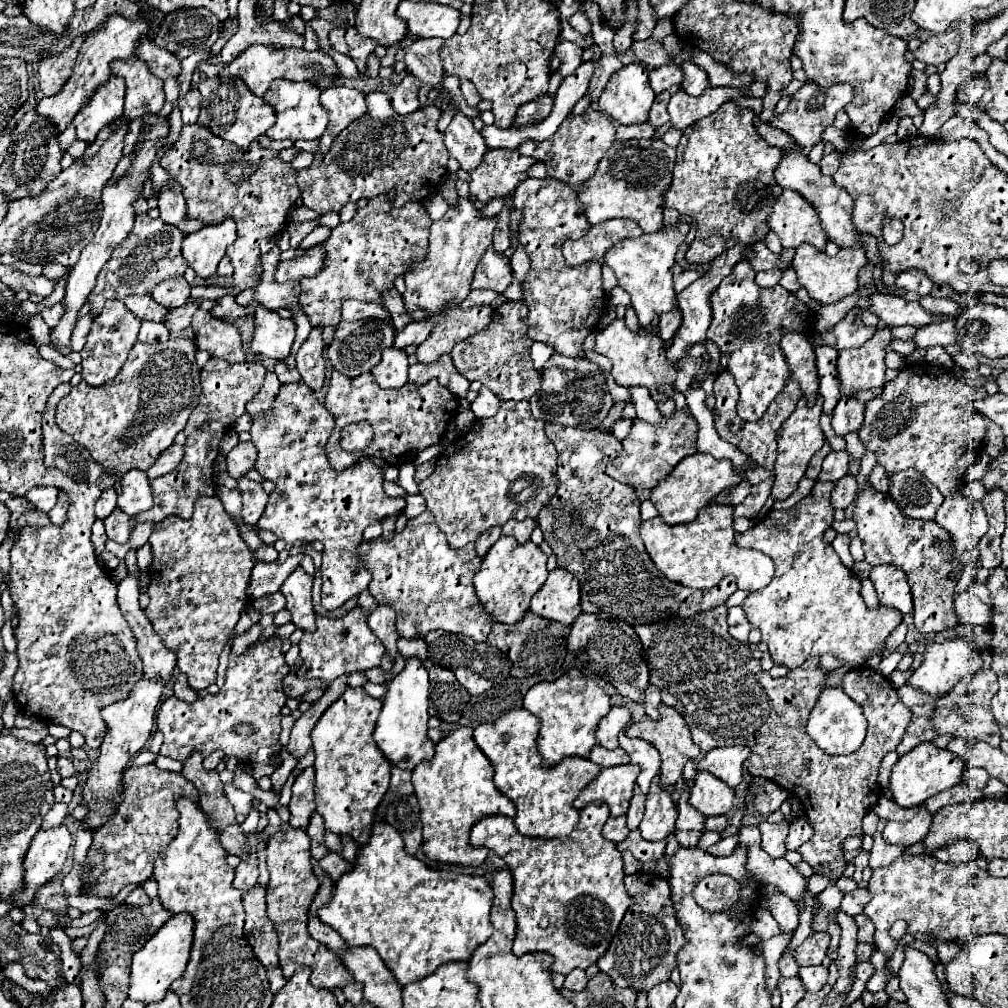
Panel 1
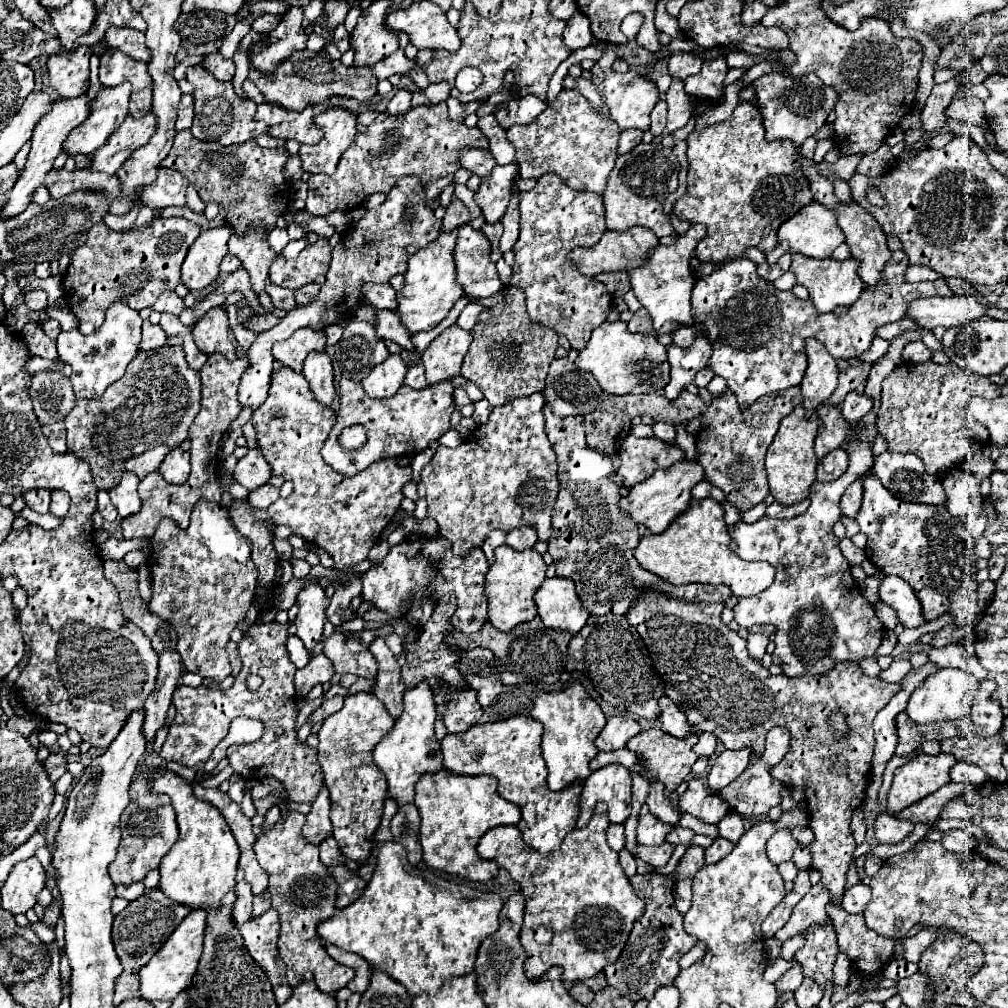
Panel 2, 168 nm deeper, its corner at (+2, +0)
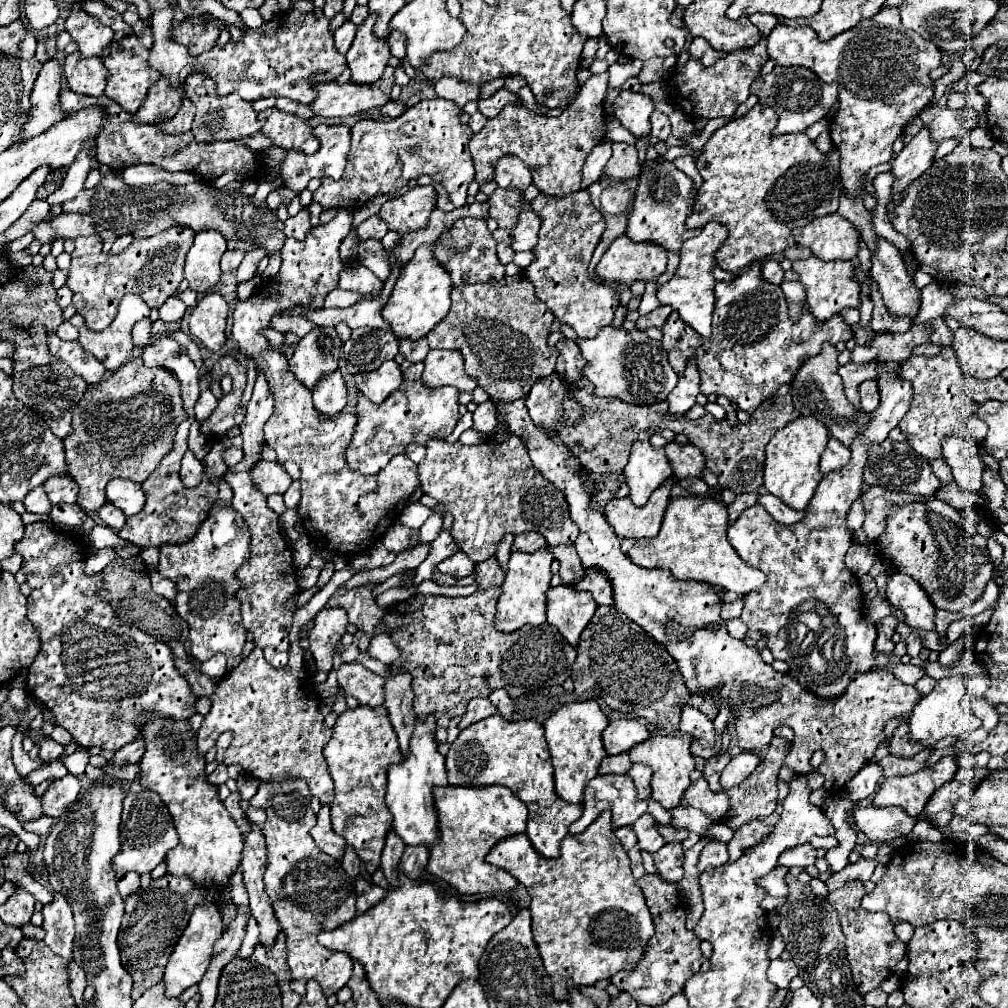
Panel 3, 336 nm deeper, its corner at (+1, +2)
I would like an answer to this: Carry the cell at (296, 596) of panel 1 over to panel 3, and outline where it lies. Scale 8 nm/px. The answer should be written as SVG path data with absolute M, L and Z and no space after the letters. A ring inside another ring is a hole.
M324 607L314 615L312 623L314 625L308 633L308 649L312 651L318 669L328 673L332 669L332 649L344 635L348 617L342 607Z

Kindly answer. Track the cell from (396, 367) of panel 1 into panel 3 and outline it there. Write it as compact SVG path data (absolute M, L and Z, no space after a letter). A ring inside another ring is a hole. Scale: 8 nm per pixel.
M384 361L376 371L354 375L356 389L364 393L372 403L382 403L402 383L402 371L396 361Z

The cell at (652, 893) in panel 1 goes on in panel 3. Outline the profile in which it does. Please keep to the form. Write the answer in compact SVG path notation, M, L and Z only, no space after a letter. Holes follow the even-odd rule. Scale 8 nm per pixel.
M650 873L640 877L636 885L646 897L646 905L652 913L656 933L654 937L650 937L644 955L636 963L636 967L632 971L618 971L610 981L620 991L628 991L638 1003L656 1007L660 1003L666 1003L674 993L680 993L684 983L694 973L706 971L710 967L710 961L700 953L700 939L686 929L686 911L678 895L678 885Z

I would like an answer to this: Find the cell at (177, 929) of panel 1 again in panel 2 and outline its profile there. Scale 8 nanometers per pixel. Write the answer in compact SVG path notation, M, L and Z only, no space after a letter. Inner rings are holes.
M193 909L193 913L189 913L181 927L177 927L173 931L173 935L163 943L163 947L153 955L153 959L139 971L139 979L141 979L141 995L143 999L165 999L165 1001L173 1001L181 991L189 989L189 985L193 983L193 977L197 973L199 967L199 959L201 959L201 949L203 949L203 931L207 927L205 921L205 911L203 909Z

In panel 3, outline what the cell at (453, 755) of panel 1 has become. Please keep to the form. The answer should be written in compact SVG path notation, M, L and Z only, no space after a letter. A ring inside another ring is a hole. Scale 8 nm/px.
M446 785L446 787L434 787L434 809L438 815L438 829L440 829L440 839L438 845L430 845L430 859L428 859L428 871L434 873L436 877L442 877L444 881L448 881L452 887L458 889L458 893L492 893L492 891L508 891L516 887L516 879L506 873L500 867L488 865L484 861L486 853L492 849L492 845L496 845L500 839L516 835L516 833L524 833L526 831L526 815L528 809L526 805L514 797L510 793L510 789L502 787L502 785L490 785L490 787L454 787L454 785Z

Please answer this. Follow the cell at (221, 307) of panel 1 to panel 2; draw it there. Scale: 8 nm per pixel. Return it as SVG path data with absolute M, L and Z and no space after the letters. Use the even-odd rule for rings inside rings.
M251 315L247 321L243 323L243 327L247 327L247 329L253 329L253 331L261 333L261 331L271 329L273 325L277 325L279 317L275 317L275 315ZM247 321L249 321L249 323L247 323Z

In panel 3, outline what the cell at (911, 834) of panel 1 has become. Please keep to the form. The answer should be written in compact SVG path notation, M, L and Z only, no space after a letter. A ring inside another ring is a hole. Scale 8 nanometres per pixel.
M866 807L854 811L854 825L870 839L870 841L892 841L898 837L906 837L916 819L904 813L898 807Z

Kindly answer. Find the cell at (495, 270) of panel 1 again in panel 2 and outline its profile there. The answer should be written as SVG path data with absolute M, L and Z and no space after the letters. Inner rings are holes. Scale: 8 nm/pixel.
M470 224L458 228L453 259L457 265L457 283L463 287L465 295L491 297L503 287L489 255L491 245L483 231L473 229Z

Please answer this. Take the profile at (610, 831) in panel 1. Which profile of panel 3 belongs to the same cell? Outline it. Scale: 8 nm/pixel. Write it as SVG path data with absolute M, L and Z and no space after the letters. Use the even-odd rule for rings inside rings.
M618 827L618 829L616 829L616 837L620 839L620 843L622 843L622 847L624 847L626 851L636 845L636 835L634 835L632 827Z

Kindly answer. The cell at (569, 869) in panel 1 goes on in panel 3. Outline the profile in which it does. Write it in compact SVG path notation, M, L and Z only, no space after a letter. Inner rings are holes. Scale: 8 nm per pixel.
M602 811L602 815L584 833L566 835L562 839L560 857L556 859L542 857L532 847L526 833L518 833L498 841L498 845L494 845L486 855L486 861L506 869L512 877L526 885L532 899L532 935L544 969L552 979L552 991L556 999L566 997L568 981L574 985L594 985L600 979L610 979L622 969L634 969L638 957L642 957L646 941L654 935L650 911L646 907L642 889L638 889L636 879L632 877L630 859L614 835L610 811Z

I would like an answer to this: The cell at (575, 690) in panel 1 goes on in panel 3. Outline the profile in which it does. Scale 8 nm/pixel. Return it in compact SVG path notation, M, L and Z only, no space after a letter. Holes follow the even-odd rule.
M592 699L580 703L578 701L566 703L544 721L546 741L554 765L556 793L560 799L568 803L582 803L586 783L598 775L598 765L602 757L606 757L606 751L602 749L602 731L606 727L608 727L608 717L600 711L598 703Z

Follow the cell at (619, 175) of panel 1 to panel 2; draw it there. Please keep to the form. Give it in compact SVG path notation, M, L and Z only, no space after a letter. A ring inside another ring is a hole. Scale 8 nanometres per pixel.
M637 145L631 153L619 155L615 169L609 175L607 189L603 193L605 223L613 231L629 231L635 225L651 229L657 237L675 235L669 217L663 213L663 201L677 189L679 161L671 149L663 145Z

